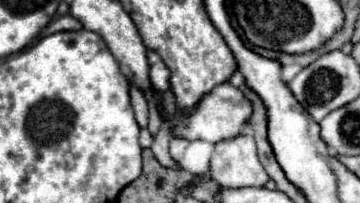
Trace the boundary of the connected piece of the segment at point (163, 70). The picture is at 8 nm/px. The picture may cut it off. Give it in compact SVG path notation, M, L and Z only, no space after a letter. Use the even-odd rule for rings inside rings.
M153 50L147 52L147 58L149 58L149 66L151 66L149 78L151 78L153 88L161 90L161 92L167 92L169 86L171 86L171 70L163 64L159 54L155 54Z

